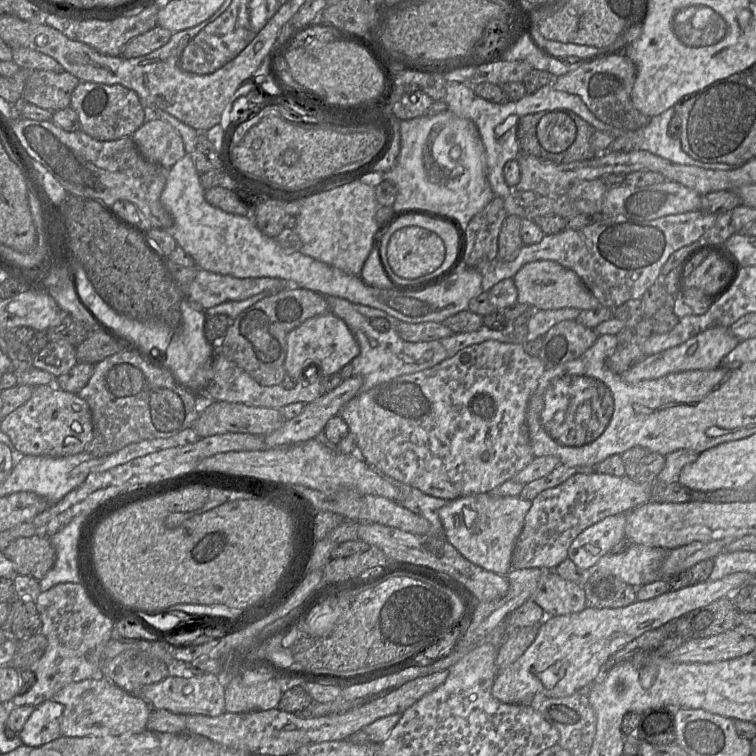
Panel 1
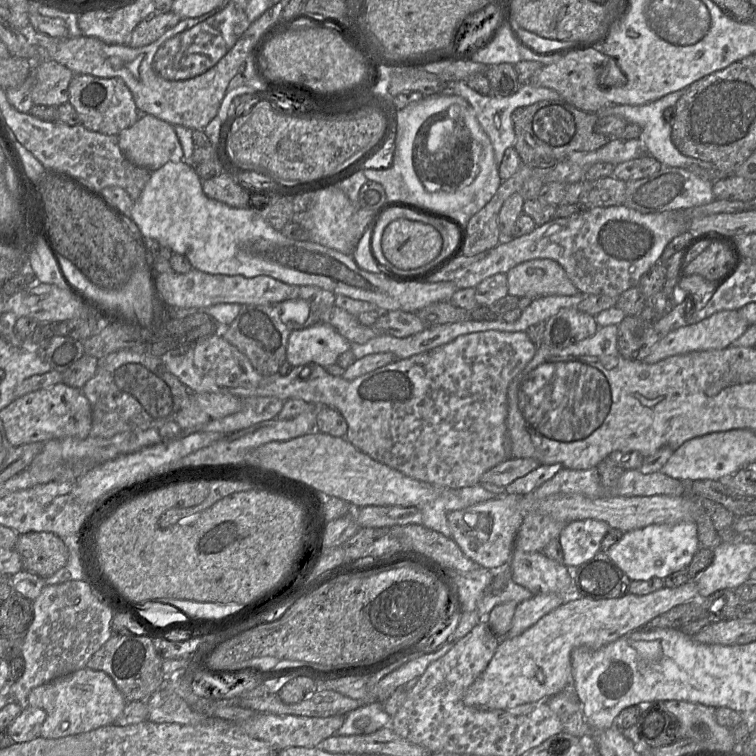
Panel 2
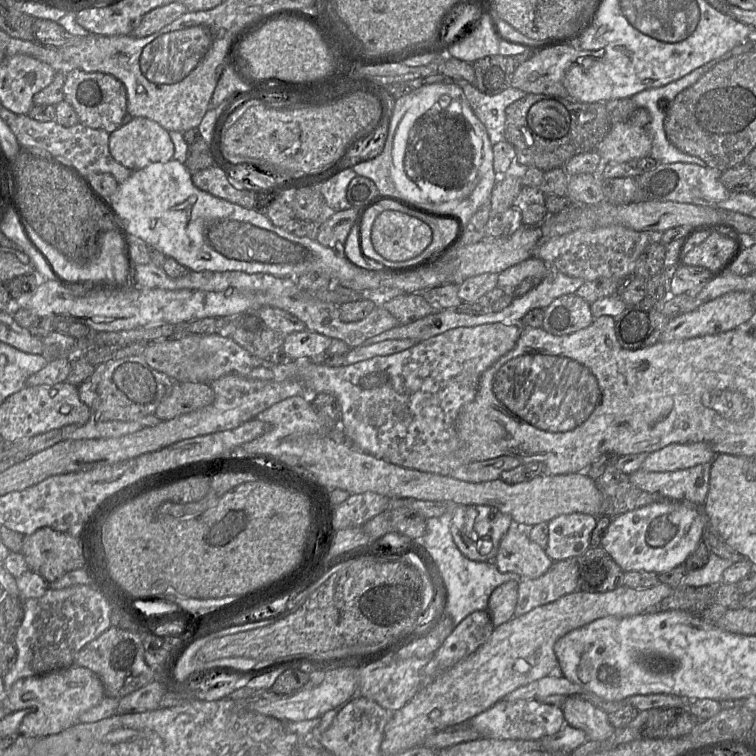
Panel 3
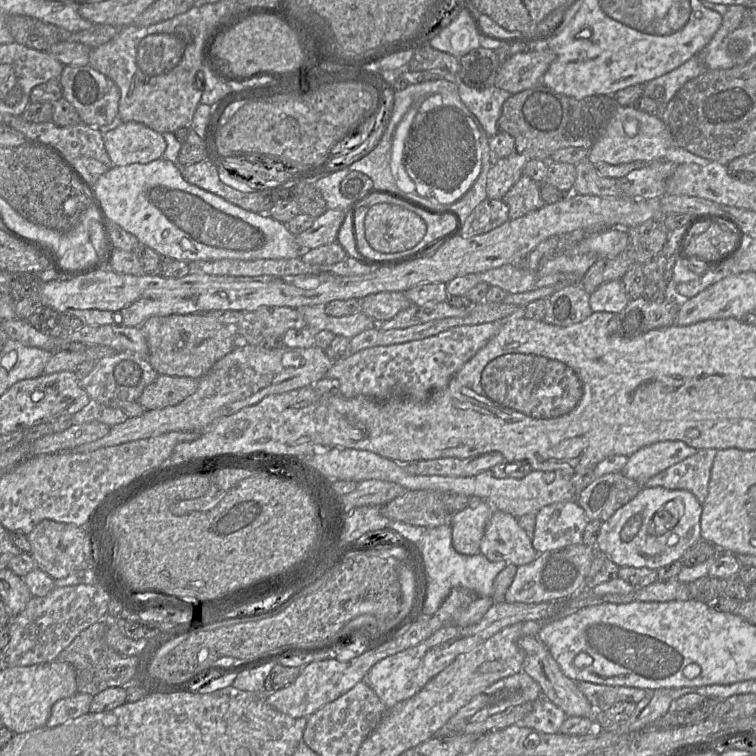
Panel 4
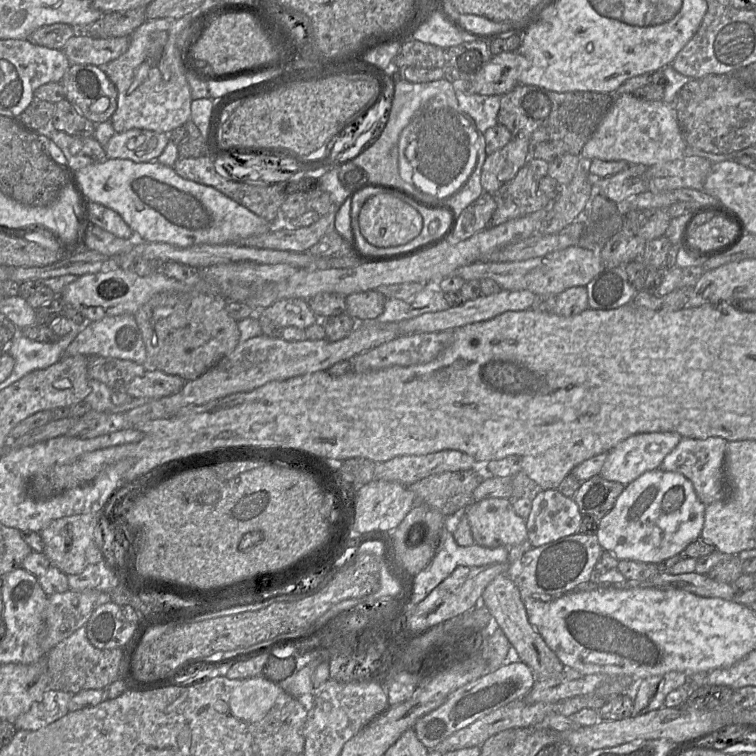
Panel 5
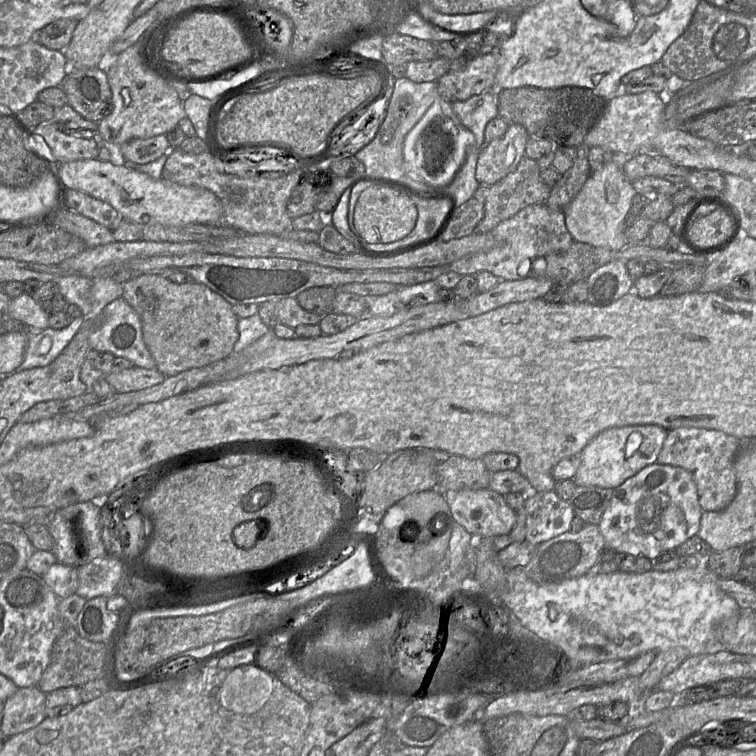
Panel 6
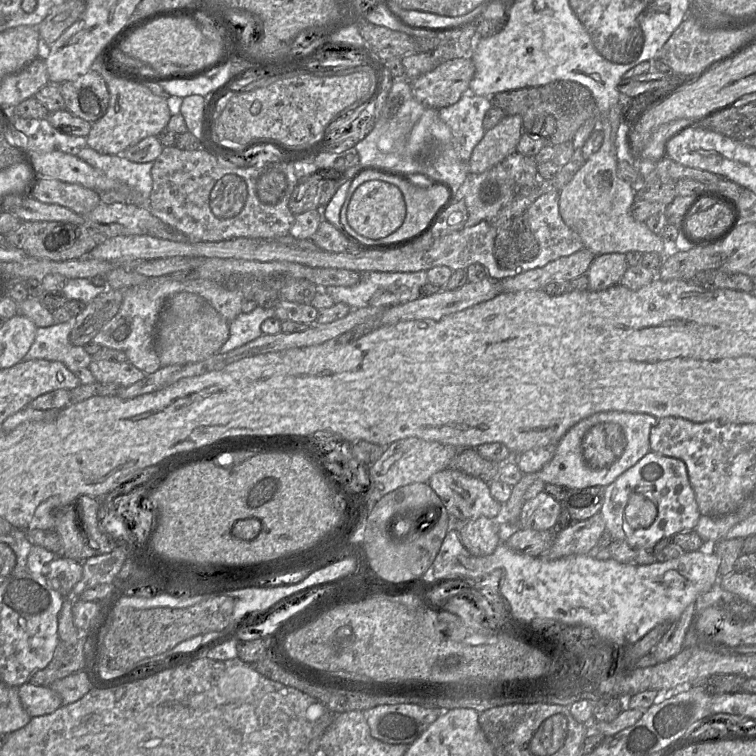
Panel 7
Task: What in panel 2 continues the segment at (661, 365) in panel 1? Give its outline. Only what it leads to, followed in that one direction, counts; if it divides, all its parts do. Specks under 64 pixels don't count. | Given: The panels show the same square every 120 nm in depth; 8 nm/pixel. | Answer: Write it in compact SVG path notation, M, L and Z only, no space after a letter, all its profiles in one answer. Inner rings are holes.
M722 310L697 323L677 328L663 336L652 351L644 358L647 364L657 363L667 357L693 351L721 350L729 347L748 328L748 322L738 310Z

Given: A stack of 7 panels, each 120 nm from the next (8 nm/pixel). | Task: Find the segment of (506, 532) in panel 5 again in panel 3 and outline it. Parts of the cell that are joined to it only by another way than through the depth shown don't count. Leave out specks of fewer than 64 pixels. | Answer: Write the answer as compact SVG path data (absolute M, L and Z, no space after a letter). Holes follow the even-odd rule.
M514 524L502 538L494 564L501 572L513 572L535 579L545 574L553 560L545 549L532 541L527 530Z

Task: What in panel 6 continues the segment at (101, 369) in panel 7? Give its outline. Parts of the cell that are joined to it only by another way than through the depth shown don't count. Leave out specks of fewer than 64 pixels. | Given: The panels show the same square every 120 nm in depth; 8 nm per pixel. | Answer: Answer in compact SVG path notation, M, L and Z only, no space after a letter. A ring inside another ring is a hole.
M134 365L131 368L105 375L104 378L114 392L126 393L160 384L166 376L157 368L145 369Z

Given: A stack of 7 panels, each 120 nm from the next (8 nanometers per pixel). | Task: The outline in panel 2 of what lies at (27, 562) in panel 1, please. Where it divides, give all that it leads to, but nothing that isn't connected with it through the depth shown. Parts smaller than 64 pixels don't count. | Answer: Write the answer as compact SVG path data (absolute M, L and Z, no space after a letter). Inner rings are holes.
M29 532L19 535L15 550L22 561L22 568L47 579L63 568L69 558L68 541L50 532Z

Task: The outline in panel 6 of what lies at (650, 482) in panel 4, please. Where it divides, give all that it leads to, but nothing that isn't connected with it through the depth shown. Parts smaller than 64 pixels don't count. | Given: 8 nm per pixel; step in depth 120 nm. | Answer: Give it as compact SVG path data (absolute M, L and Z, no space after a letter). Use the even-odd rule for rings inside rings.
M675 428L668 430L657 462L689 471L696 483L702 511L722 511L731 504L738 491L734 463L741 444L739 438L719 430Z

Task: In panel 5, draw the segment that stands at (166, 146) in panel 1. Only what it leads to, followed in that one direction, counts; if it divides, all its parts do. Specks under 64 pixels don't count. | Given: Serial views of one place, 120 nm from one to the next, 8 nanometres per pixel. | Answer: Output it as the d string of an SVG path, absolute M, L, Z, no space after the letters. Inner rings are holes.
M143 129L115 133L104 148L106 159L125 159L135 163L156 161L169 142L169 135Z

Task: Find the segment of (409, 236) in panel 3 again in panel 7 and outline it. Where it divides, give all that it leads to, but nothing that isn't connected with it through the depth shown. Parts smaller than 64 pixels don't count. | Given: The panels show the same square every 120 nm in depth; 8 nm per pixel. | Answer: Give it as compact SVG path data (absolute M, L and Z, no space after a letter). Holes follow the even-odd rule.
M380 180L361 184L351 197L347 209L347 221L360 236L382 239L395 232L404 222L406 205L402 192L395 186Z

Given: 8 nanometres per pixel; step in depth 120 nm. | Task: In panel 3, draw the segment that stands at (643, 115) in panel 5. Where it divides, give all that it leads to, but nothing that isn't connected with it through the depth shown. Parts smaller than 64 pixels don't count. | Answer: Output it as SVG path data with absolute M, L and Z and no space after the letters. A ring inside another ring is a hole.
M626 122L613 124L596 151L602 163L621 163L651 154L652 140L646 127Z

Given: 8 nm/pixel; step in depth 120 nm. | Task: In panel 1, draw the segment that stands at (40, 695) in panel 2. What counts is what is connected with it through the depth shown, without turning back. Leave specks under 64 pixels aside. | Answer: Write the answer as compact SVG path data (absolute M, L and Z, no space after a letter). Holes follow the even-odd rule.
M102 676L73 682L61 689L53 699L63 705L61 735L66 737L102 737L137 734L147 730L152 708L137 694L129 694Z

